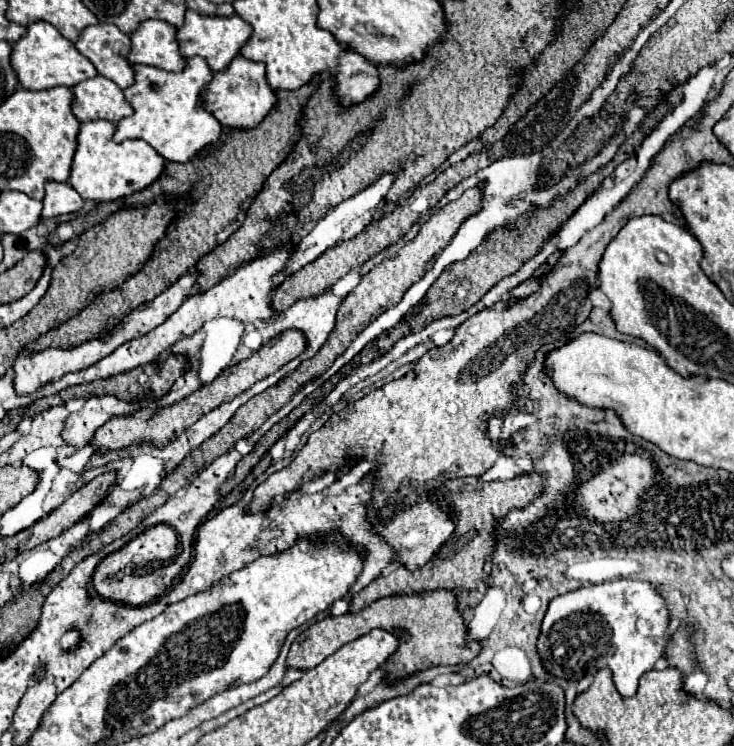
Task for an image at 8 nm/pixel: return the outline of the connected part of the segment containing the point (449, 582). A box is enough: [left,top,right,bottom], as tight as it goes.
[351,472,545,612]

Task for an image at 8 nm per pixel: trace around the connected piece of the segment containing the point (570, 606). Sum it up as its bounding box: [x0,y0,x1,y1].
[539,578,671,696]

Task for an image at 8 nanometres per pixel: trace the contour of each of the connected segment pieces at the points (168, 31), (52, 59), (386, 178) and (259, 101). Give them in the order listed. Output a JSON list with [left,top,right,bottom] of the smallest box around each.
[[125,20,185,72],[11,22,97,90],[289,174,397,272],[203,56,275,128]]

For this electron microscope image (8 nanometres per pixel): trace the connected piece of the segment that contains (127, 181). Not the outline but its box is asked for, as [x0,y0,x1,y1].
[69,120,165,202]

